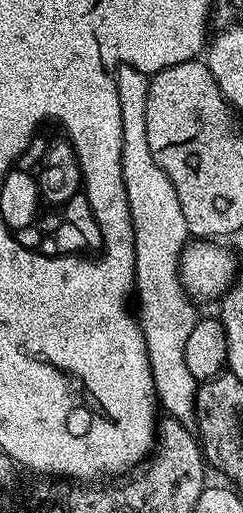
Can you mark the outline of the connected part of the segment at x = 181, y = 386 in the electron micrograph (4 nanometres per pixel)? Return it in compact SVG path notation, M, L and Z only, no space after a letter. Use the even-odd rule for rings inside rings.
M122 64L116 69L117 89L119 90L119 118L123 122L123 182L127 190L129 217L133 223L133 245L135 246L135 300L141 303L139 323L141 333L145 335L145 353L149 355L149 365L153 374L153 385L157 391L160 405L170 408L172 419L189 426L194 423L193 411L199 381L193 377L187 367L187 338L195 330L199 319L197 308L192 304L190 293L181 280L181 256L191 237L187 230L187 221L183 219L183 210L179 207L179 198L171 178L159 166L155 154L151 154L151 145L147 142L147 94L150 77L135 70L130 64Z

